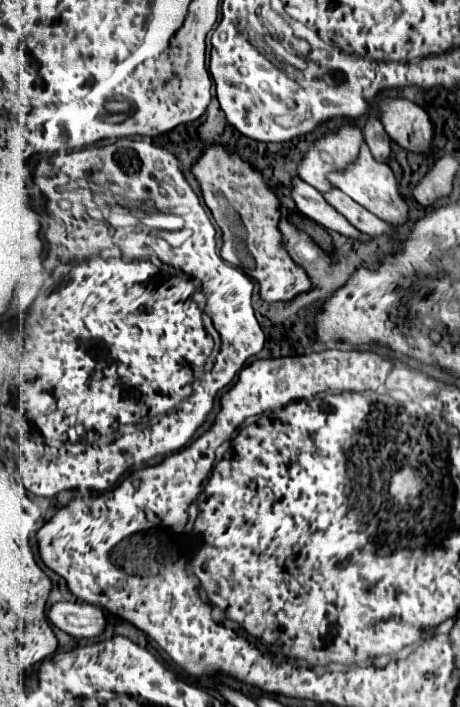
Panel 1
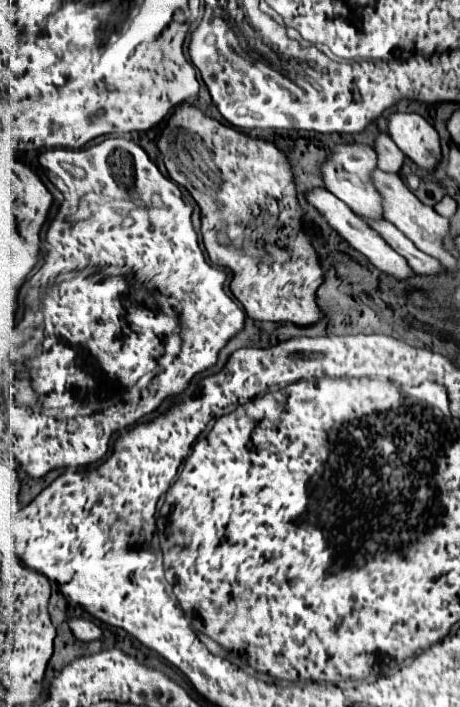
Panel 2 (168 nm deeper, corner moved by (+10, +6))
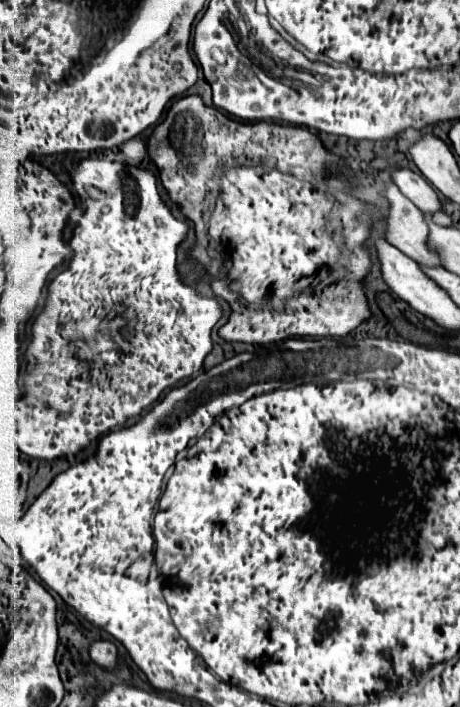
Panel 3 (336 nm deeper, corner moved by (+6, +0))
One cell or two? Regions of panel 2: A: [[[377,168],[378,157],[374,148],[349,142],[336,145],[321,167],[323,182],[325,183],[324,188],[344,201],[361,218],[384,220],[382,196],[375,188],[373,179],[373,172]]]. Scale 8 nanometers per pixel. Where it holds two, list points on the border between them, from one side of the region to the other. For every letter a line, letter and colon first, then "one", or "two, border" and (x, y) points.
A: one

